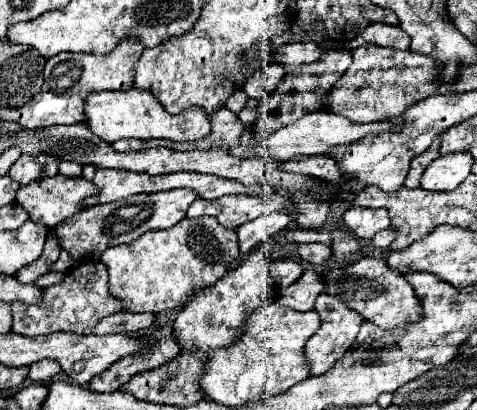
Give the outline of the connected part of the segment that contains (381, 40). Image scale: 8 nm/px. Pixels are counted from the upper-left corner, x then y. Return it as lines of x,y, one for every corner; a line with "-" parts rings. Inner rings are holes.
373,23
363,33
359,33
353,41
349,41
349,49
357,49
363,43
375,43
379,47
393,47
393,49
409,49
409,37
399,27
391,27
385,23

